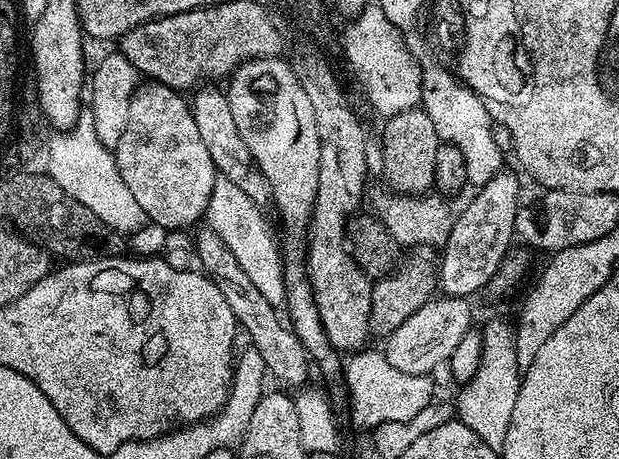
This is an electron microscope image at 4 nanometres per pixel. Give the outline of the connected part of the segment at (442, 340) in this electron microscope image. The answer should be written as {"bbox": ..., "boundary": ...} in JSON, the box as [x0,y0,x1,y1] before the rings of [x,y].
{"bbox":[383,297,471,375],"boundary":[[[434,297],[428,303],[411,313],[399,329],[395,329],[384,340],[383,354],[385,360],[403,373],[412,375],[429,375],[437,366],[444,364],[452,357],[452,351],[463,335],[471,328],[469,322],[468,298]]]}

